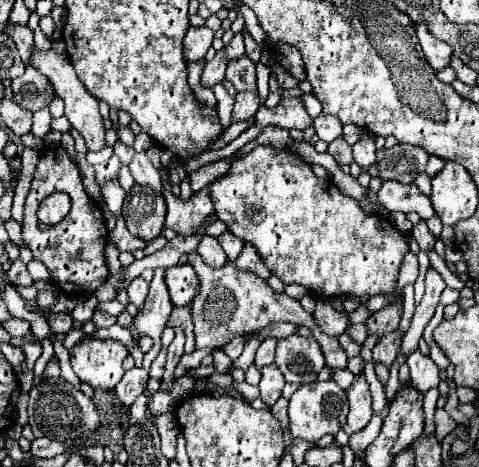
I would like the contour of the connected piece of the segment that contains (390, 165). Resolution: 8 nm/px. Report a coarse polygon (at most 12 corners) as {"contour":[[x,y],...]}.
{"contour":[[409,144],[385,150],[377,168],[385,180],[411,184],[429,156]]}

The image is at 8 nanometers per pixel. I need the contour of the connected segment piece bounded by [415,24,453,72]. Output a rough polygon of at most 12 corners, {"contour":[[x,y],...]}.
{"contour":[[417,24],[419,44],[431,68],[449,66],[453,50]]}

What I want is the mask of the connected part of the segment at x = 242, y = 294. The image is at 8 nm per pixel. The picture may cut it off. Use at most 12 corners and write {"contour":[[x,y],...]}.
{"contour":[[185,260],[201,280],[191,304],[195,348],[223,348],[271,322],[307,326],[329,368],[347,368],[299,300],[233,262]]}

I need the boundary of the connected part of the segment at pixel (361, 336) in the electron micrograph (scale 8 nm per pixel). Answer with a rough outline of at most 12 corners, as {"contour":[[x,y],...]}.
{"contour":[[363,323],[352,324],[346,333],[358,344],[368,337]]}

